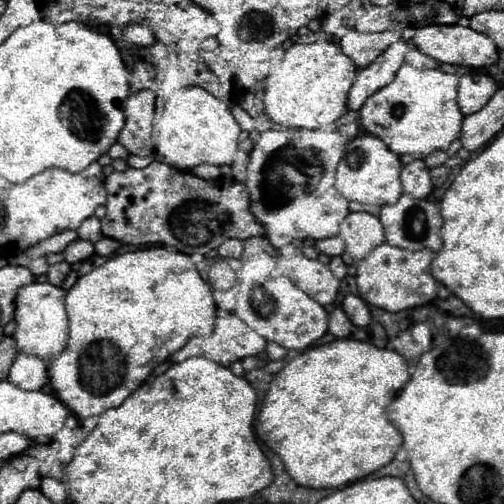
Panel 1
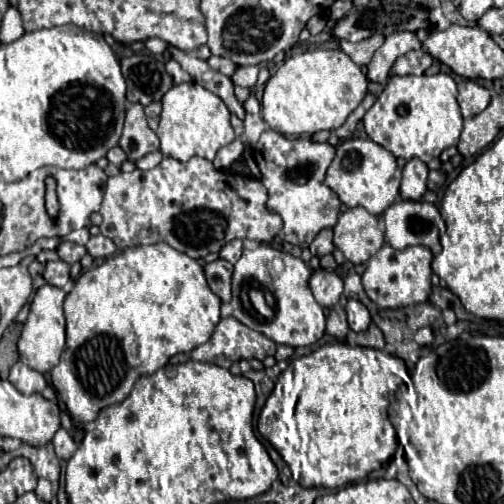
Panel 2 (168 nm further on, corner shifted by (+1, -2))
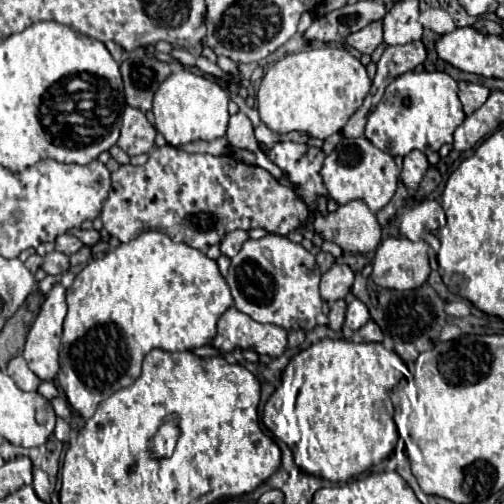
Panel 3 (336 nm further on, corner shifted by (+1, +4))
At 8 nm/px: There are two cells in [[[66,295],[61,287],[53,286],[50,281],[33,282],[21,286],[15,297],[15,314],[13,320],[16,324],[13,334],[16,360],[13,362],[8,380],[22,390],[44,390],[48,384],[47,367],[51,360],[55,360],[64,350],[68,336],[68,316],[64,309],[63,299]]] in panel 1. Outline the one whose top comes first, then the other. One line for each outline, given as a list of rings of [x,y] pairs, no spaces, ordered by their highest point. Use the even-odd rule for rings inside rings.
[[[36,278],[18,289],[13,314],[16,324],[13,337],[17,353],[32,354],[42,358],[47,364],[60,355],[69,336],[68,316],[63,303],[65,295],[66,291],[61,287],[53,286],[50,281],[37,282]]]
[[[19,352],[10,369],[8,380],[22,390],[44,390],[45,386],[42,384],[48,384],[47,367],[47,362],[42,358]]]

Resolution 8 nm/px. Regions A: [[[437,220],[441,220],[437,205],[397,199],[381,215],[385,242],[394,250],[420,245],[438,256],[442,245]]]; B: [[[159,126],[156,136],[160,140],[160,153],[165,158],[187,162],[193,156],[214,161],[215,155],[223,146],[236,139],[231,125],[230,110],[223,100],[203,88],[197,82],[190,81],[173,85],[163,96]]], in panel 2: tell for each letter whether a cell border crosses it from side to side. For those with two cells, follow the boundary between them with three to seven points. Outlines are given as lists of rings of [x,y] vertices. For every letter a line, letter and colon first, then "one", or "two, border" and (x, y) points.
A: one
B: one

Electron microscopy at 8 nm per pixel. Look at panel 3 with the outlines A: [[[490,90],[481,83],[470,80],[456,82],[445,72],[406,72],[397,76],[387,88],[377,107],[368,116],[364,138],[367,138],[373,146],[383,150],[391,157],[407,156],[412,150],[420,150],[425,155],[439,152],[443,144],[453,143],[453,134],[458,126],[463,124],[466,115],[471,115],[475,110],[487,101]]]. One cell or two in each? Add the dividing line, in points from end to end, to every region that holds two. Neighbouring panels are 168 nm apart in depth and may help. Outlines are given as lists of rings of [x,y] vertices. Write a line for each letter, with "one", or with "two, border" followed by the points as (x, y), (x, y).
A: two, border (458, 83), (457, 96), (466, 114)

